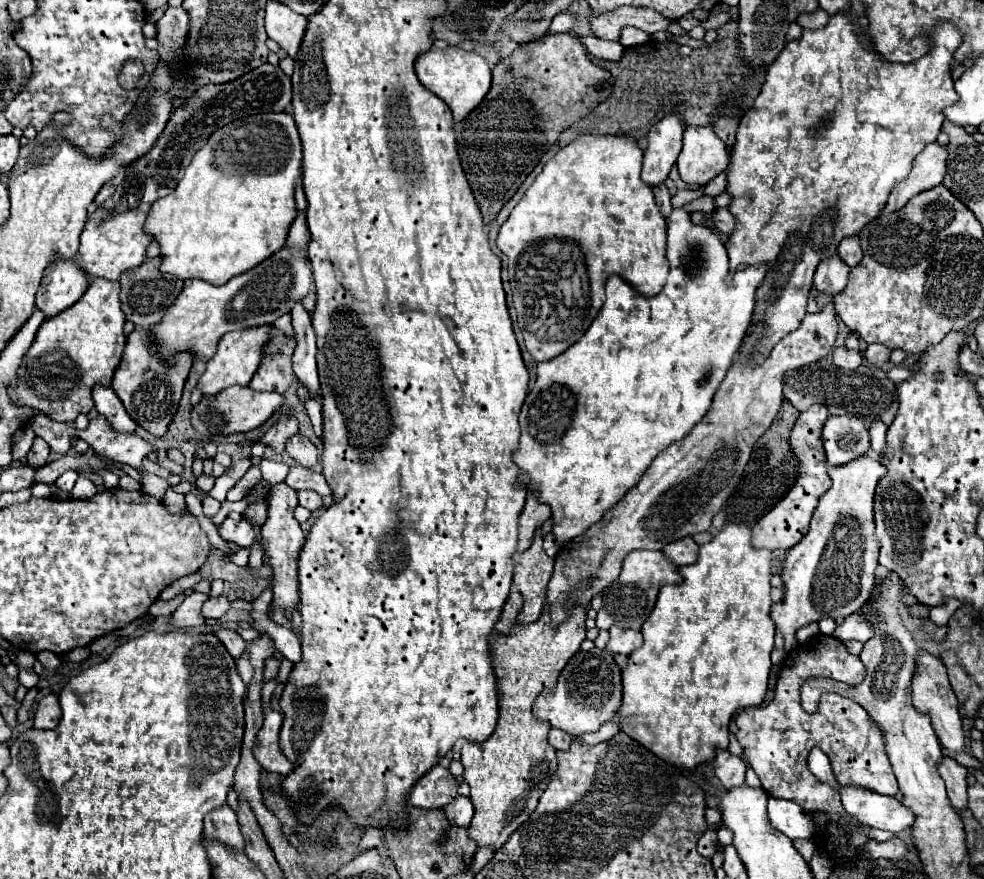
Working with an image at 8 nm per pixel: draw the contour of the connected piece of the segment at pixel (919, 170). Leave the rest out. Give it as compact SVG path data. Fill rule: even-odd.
M938 143L926 145L924 151L916 155L908 177L892 189L886 207L880 211L880 217L900 211L920 191L928 191L940 185L944 175L946 175L946 147L940 147Z

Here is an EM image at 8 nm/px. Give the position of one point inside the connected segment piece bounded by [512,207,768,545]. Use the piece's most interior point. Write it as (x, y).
(645, 373)

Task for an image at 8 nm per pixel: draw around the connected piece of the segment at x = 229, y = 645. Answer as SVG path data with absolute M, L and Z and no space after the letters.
M220 629L220 631L216 631L216 635L220 637L220 641L226 645L226 649L230 651L230 655L234 659L240 659L248 647L248 641L244 641L240 637L240 633L236 633L236 629Z

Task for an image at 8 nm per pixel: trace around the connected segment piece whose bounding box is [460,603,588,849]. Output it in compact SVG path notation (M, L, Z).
M550 605L544 607L542 615L538 621L522 625L516 623L516 627L510 631L510 635L492 631L490 635L490 649L494 657L494 673L498 679L498 703L500 703L500 717L494 733L482 741L482 743L464 743L462 745L462 765L464 765L464 781L470 785L470 799L474 803L474 819L468 827L468 835L478 843L478 845L488 845L492 849L500 849L502 843L518 829L520 823L524 823L532 811L538 805L540 795L544 793L546 785L556 773L556 749L548 743L548 731L550 723L548 721L538 721L532 715L532 703L534 699L542 693L546 687L554 687L560 671L566 667L566 663L572 659L572 655L580 649L580 643L586 639L586 607L572 605L568 609L566 621L560 623L560 627L552 627L550 619Z

